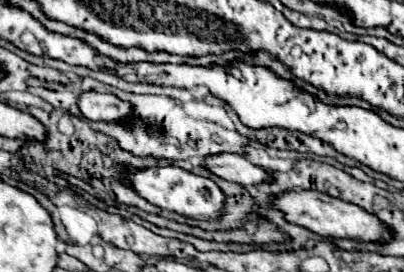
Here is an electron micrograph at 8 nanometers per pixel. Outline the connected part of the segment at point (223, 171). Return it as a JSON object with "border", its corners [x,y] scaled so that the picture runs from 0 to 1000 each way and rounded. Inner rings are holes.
{"border":[[[537,563],[527,577],[507,577],[502,614],[517,621],[522,636],[532,636],[537,651],[592,673],[601,688],[621,688],[621,680],[636,680],[661,658],[661,643],[646,614],[626,607],[621,592],[611,592],[582,563]]]}

